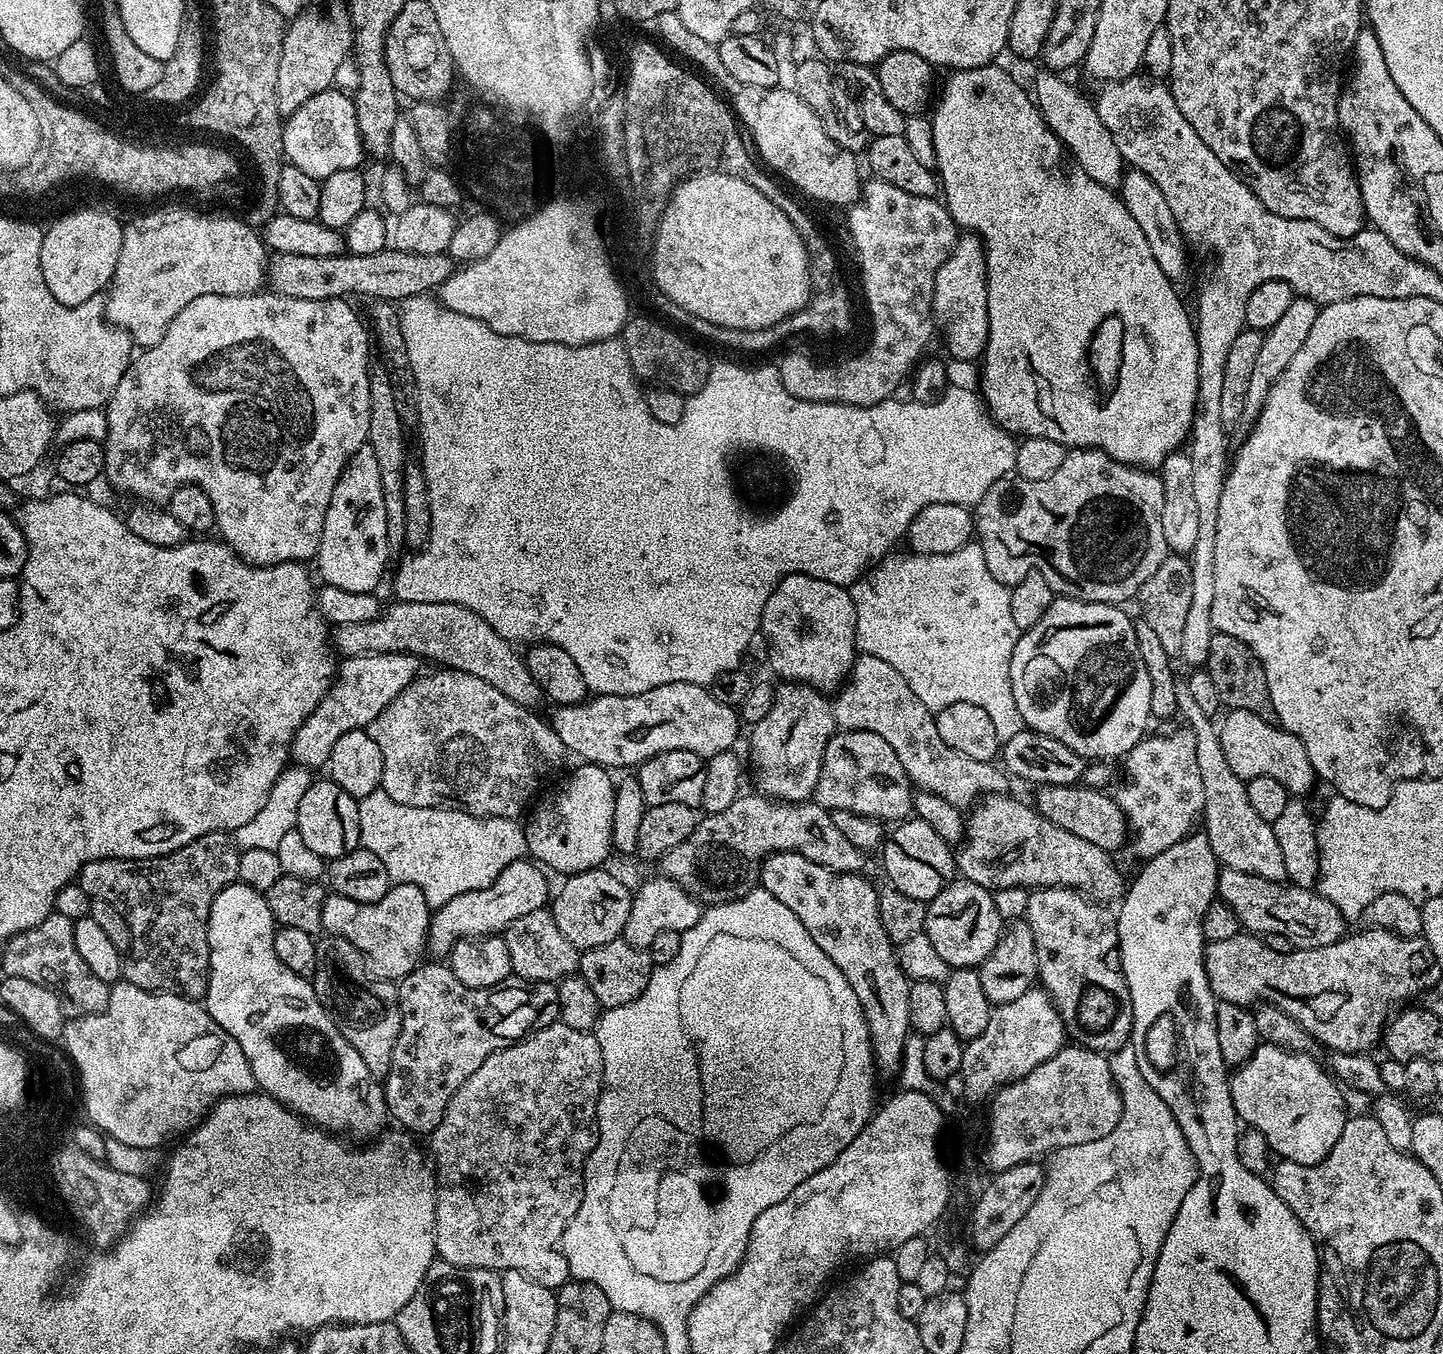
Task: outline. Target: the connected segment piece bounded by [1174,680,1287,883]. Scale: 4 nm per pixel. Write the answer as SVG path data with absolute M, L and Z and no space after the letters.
M1187 681L1176 682L1174 696L1178 703L1174 717L1176 722L1189 728L1194 734L1198 770L1201 771L1202 779L1202 830L1217 860L1223 867L1266 878L1267 881L1283 883L1287 879L1285 863L1273 828L1251 808L1250 798L1246 793L1246 782L1238 778L1234 770L1230 769L1229 762L1226 761L1222 751L1215 721L1195 705Z

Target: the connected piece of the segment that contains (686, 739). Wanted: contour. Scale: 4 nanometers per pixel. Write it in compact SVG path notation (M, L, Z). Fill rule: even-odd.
M670 682L633 696L593 695L580 704L562 704L550 716L552 729L572 756L602 768L631 768L664 751L686 750L707 758L733 747L742 728L737 709L714 698L705 685Z

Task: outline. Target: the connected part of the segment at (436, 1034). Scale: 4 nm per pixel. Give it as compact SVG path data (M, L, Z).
M421 963L419 968L398 982L396 993L400 1003L400 1033L398 1042L394 1042L390 1070L382 1080L389 1117L393 1121L396 1119L403 1131L424 1138L431 1137L438 1122L442 1122L442 1114L446 1114L450 1098L458 1094L462 1082L466 1082L466 1078L470 1078L470 1074L474 1074L474 1070L478 1070L490 1054L524 1039L533 1029L545 1028L560 1019L559 990L555 983L517 979L499 988L471 988L462 986L462 982L454 978L447 963L428 963Z

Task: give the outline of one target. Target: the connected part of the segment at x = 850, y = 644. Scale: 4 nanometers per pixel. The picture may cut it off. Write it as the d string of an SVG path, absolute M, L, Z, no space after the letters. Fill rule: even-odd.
M806 574L784 576L774 586L762 610L760 632L768 635L768 656L781 681L808 684L825 694L835 693L843 685L858 655L851 591Z

